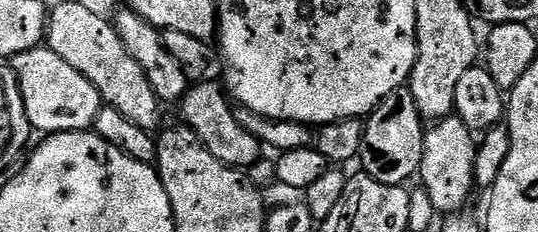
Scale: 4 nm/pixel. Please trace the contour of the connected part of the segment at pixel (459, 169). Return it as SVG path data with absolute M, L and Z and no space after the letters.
M456 115L435 121L426 129L424 155L417 176L422 177L421 188L426 190L435 210L442 215L454 215L476 189L474 172L479 142L475 130L469 129Z

